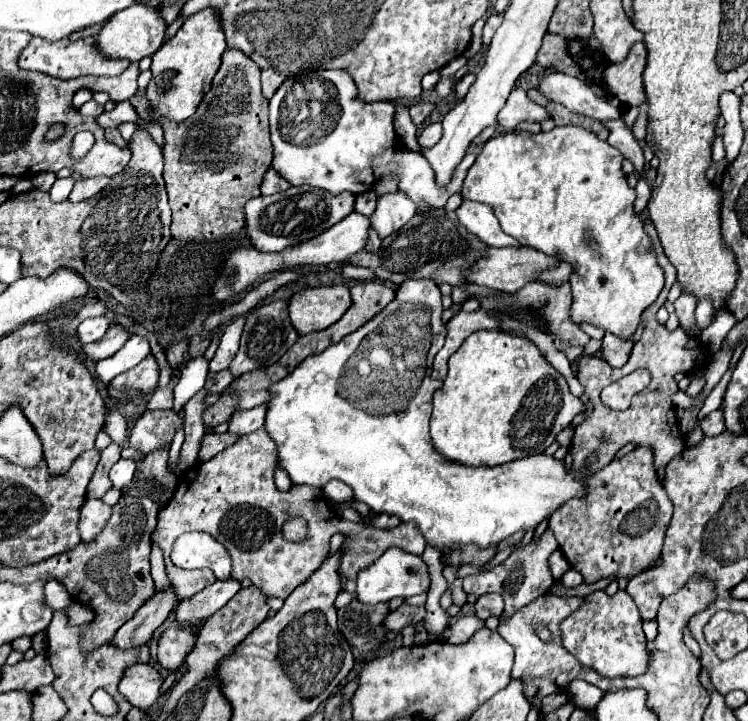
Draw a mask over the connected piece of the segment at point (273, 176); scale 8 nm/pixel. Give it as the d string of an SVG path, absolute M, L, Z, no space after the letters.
M269 168L263 176L263 184L261 184L261 194L277 194L277 192L283 192L287 190L291 184L287 184L287 180L283 180L275 168Z

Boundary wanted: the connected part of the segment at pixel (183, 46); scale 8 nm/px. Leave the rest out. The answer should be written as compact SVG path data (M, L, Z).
M203 10L189 16L179 32L167 40L151 58L153 78L147 86L147 102L151 104L153 122L169 120L183 122L195 114L205 92L211 88L211 80L221 64L221 54L225 52L225 36L219 26L219 16L213 10Z

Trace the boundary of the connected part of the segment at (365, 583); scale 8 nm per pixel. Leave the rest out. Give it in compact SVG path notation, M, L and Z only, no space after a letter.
M389 548L379 560L375 560L369 568L359 572L357 576L357 598L363 604L379 604L389 602L391 598L405 598L413 594L423 594L431 586L431 578L427 572L427 564L421 556L407 554L399 548Z

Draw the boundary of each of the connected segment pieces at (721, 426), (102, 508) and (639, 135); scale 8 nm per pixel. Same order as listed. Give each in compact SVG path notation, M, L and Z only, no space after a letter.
M713 410L711 414L707 414L705 420L701 422L701 430L705 436L717 436L717 434L725 432L725 422L723 422L721 410Z
M89 498L85 500L81 508L81 520L79 520L79 532L83 542L95 540L95 536L105 528L107 520L111 518L112 507L105 504L103 500Z
M644 102L643 104L641 104L639 106L639 109L640 113L637 118L637 122L635 122L631 130L635 138L637 138L637 140L639 139L645 140L646 128L647 128L647 109L648 109L647 103Z

